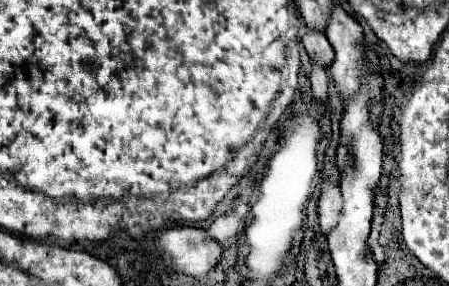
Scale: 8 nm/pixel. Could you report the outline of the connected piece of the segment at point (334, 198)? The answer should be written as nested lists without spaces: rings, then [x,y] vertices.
[[[330,177],[322,183],[322,195],[318,201],[318,213],[320,213],[320,229],[322,233],[328,233],[336,221],[338,213],[342,209],[342,195],[340,195],[340,183]]]

